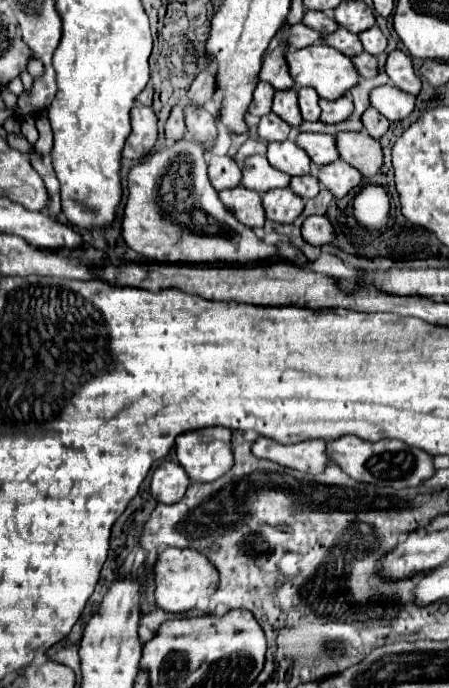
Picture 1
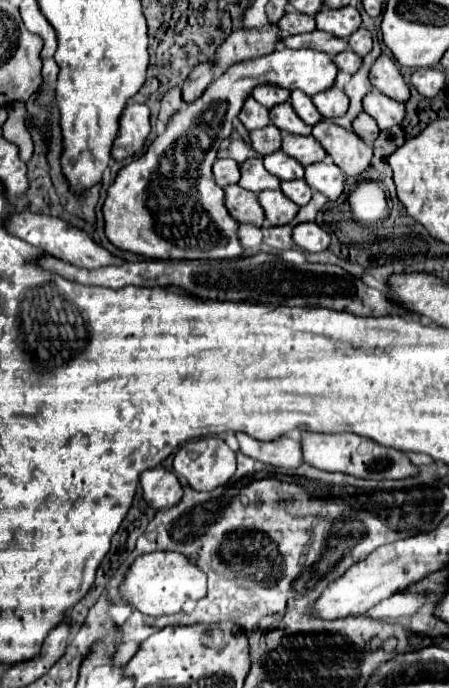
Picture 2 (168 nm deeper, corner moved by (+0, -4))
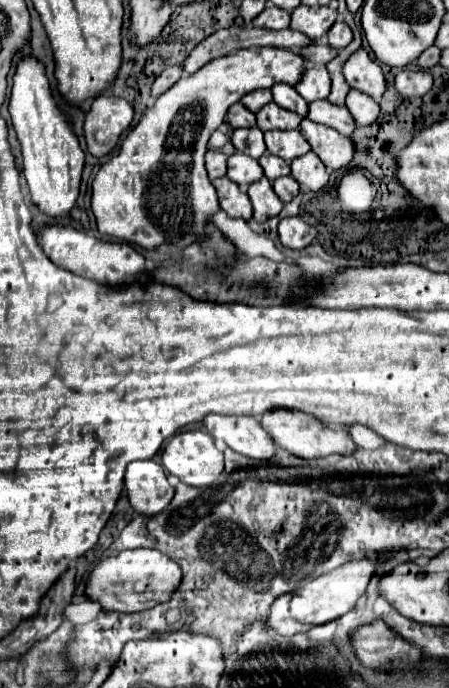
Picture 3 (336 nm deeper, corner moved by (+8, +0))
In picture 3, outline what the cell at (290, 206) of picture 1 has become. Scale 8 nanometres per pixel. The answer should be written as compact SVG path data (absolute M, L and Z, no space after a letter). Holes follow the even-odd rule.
M262 177L260 181L252 183L248 189L248 197L252 201L252 209L254 209L254 221L262 223L270 217L276 217L282 211L282 201L278 199L278 195L272 189L272 183Z

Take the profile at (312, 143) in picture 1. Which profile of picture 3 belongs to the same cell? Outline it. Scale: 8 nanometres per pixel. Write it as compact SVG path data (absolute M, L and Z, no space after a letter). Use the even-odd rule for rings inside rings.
M294 129L294 131L266 131L264 143L268 147L268 153L278 155L286 161L292 161L292 159L310 151L308 141L302 137L302 133L298 129Z

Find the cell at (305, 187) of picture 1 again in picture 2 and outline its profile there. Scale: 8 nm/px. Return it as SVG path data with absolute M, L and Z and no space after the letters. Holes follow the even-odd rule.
M300 179L300 181L282 181L282 193L300 207L306 205L312 199L312 189L304 179Z

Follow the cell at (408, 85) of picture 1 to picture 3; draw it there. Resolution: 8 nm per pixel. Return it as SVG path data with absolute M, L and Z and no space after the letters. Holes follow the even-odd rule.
M362 47L350 55L350 59L342 67L342 73L344 73L346 83L352 89L362 91L376 101L386 91L386 79L384 79L380 65L376 61L372 61L370 55L366 53L366 49L362 49Z

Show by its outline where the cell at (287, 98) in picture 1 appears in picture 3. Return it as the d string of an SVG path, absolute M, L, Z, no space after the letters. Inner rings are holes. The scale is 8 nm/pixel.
M266 103L266 107L262 107L256 113L256 125L262 131L270 131L270 129L298 129L302 117L298 113L290 113L288 109L278 107L276 103Z

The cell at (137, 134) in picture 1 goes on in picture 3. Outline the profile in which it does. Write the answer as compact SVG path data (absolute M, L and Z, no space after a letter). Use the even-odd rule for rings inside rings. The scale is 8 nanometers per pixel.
M98 95L84 121L88 151L94 157L108 155L118 145L122 133L130 127L132 117L134 109L126 99L114 95Z

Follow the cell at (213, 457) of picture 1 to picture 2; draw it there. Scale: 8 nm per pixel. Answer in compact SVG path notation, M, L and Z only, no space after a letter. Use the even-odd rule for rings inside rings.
M202 437L188 441L174 455L174 469L178 475L188 479L188 485L196 491L212 491L224 485L236 471L236 453L224 443L222 437Z

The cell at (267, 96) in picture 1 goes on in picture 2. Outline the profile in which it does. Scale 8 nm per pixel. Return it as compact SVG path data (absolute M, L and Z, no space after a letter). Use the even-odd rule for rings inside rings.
M250 95L246 101L244 101L244 107L240 111L240 121L244 123L244 127L248 131L254 131L254 129L260 129L260 127L266 127L270 123L268 119L268 109L258 105L258 101Z

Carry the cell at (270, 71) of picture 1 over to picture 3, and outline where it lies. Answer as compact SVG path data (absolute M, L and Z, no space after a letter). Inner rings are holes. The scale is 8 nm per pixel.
M256 89L252 93L248 93L244 99L242 99L242 105L246 105L252 113L256 113L262 105L270 103L272 101L272 91L270 89Z

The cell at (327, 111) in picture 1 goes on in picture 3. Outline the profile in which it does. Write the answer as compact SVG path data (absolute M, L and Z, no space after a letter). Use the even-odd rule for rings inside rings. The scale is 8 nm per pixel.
M308 67L302 79L296 83L296 91L310 103L316 99L326 99L330 93L330 75L326 69Z

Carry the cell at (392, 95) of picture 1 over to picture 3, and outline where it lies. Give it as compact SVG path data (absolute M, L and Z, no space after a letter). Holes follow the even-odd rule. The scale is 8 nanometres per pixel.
M350 89L350 93L346 95L346 109L350 111L352 119L358 125L374 123L378 113L380 113L380 107L378 107L378 103L374 99L370 99L366 93L354 91L354 89Z

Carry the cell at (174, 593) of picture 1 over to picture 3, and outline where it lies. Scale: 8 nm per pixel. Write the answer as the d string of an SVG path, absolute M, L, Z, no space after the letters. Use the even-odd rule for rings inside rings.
M132 549L102 557L90 571L84 593L90 601L100 603L104 611L136 613L168 601L172 591L180 585L180 581L182 581L180 565L176 565L164 553L156 549Z

